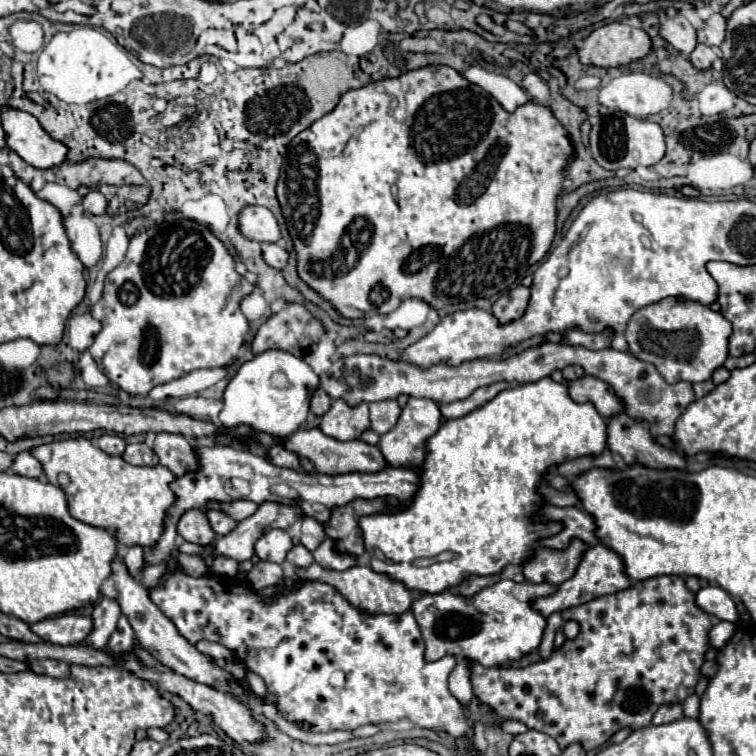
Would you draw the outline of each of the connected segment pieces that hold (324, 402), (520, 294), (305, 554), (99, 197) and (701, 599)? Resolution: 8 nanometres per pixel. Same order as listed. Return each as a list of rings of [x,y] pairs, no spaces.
[[[318,387],[316,391],[314,391],[314,397],[310,399],[310,411],[314,413],[314,415],[324,415],[326,411],[328,411],[328,407],[330,407],[330,403],[332,403],[332,399],[330,399],[330,395],[322,389],[322,387]]]
[[[518,285],[508,295],[498,297],[498,301],[492,305],[492,315],[500,323],[514,321],[514,319],[518,319],[518,317],[524,315],[528,299],[530,299],[530,289],[524,287],[524,285]]]
[[[294,545],[290,549],[290,553],[286,555],[286,561],[296,565],[296,567],[308,567],[308,565],[314,563],[314,557],[312,557],[312,553],[304,545]]]
[[[90,189],[86,197],[82,197],[82,207],[88,211],[88,213],[94,213],[94,215],[102,215],[106,213],[106,197],[98,191],[98,189]]]
[[[706,585],[702,587],[698,593],[696,593],[696,605],[710,613],[710,615],[716,615],[718,619],[722,621],[730,621],[730,623],[738,623],[740,615],[738,615],[738,609],[732,601],[732,597],[722,589],[722,587],[712,587],[712,585]]]

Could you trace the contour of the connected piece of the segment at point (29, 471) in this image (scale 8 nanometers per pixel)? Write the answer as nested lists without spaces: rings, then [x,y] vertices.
[[[22,451],[22,453],[16,455],[16,459],[12,461],[10,471],[18,473],[22,477],[42,477],[42,465],[40,465],[40,461],[34,455],[30,455],[28,451]]]

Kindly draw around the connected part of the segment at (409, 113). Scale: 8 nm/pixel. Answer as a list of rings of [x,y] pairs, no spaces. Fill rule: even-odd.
[[[428,65],[402,73],[400,77],[388,77],[372,81],[360,89],[346,91],[338,105],[314,121],[308,129],[298,133],[290,145],[286,159],[280,169],[278,179],[278,201],[282,205],[282,215],[286,219],[288,231],[294,239],[298,255],[298,275],[324,299],[328,299],[344,317],[346,307],[374,307],[378,313],[392,313],[402,299],[420,297],[430,303],[434,309],[442,309],[448,303],[474,301],[476,297],[492,297],[496,293],[508,291],[518,283],[530,265],[538,263],[550,249],[556,233],[556,201],[564,185],[564,171],[574,155],[572,141],[546,105],[528,101],[520,105],[514,113],[506,113],[494,97],[466,81],[448,65]],[[392,191],[398,191],[398,201],[392,197]],[[374,285],[382,285],[388,291],[388,299],[378,307],[370,301],[370,291]]]

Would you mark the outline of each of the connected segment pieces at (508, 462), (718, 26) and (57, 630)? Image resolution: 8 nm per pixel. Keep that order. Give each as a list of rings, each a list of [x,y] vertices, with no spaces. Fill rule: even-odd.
[[[544,377],[530,385],[516,385],[500,391],[484,407],[478,407],[464,417],[448,419],[428,439],[420,489],[406,509],[360,519],[372,569],[402,581],[408,589],[442,593],[464,581],[468,575],[496,575],[502,573],[508,563],[524,563],[534,555],[534,543],[540,537],[562,529],[560,523],[534,521],[534,513],[542,507],[542,499],[536,493],[540,477],[562,461],[582,455],[598,455],[604,449],[606,421],[592,403],[574,403],[564,383]],[[446,551],[452,553],[450,559],[442,559]]]
[[[714,13],[710,19],[706,19],[706,25],[696,31],[698,41],[710,47],[720,47],[720,43],[724,41],[724,33],[726,33],[726,19],[720,13]]]
[[[58,615],[58,617],[50,617],[44,621],[38,621],[32,625],[32,631],[48,643],[54,645],[76,645],[82,643],[90,631],[94,629],[92,617],[86,615]]]

